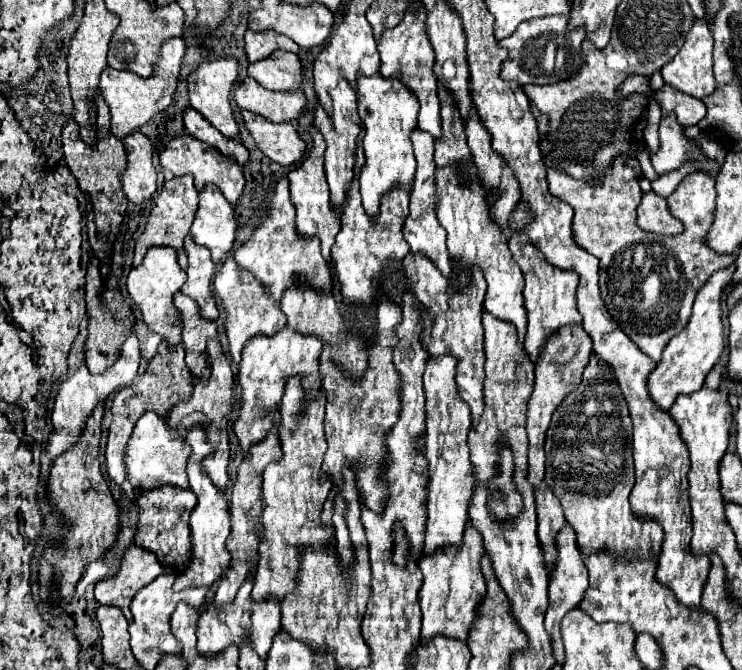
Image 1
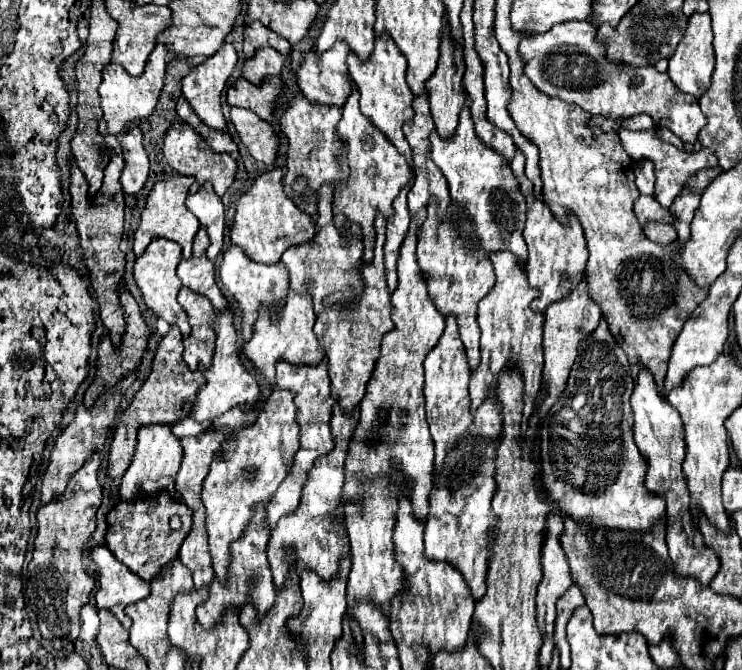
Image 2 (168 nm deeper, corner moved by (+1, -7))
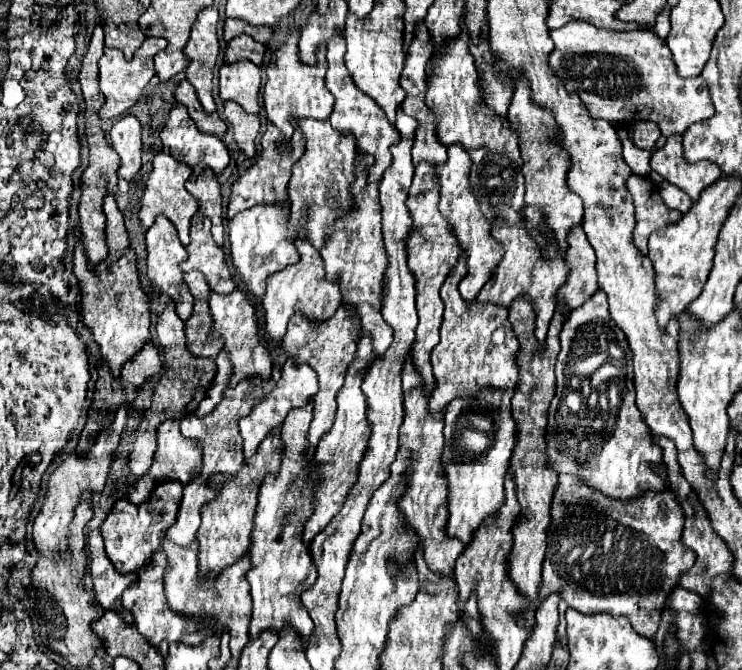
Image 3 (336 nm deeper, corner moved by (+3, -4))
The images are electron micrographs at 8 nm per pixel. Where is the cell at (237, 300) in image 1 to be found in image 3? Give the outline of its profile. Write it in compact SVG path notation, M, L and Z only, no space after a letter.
M276 203L276 205L258 205L252 209L246 209L228 223L232 265L236 267L240 279L242 279L242 289L248 295L252 295L254 299L262 299L262 295L266 291L264 281L272 273L278 273L286 265L292 265L298 261L296 247L294 247L294 243L288 241L286 221L288 221L288 213L284 213L282 207L278 207L278 203Z

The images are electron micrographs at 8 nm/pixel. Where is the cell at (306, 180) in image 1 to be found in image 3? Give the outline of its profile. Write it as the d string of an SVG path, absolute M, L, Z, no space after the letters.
M294 29L290 37L286 39L286 43L274 53L266 71L268 81L264 85L264 109L268 113L268 121L276 125L284 135L284 141L278 143L278 147L282 149L282 155L290 155L290 139L294 135L294 123L302 119L310 119L310 117L326 121L334 107L334 97L330 95L330 91L326 91L326 77L324 77L326 75L326 45L322 43L322 47L318 47L316 67L308 67L300 63L298 59L298 39L300 39L300 33Z

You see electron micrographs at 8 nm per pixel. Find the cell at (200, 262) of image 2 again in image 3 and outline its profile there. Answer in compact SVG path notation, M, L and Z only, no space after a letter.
M196 213L192 217L192 227L190 227L190 245L186 247L188 259L180 263L180 269L186 271L200 271L206 277L206 283L214 293L220 295L230 295L236 285L232 279L230 269L226 267L224 251L218 247L212 239L210 233L210 219Z

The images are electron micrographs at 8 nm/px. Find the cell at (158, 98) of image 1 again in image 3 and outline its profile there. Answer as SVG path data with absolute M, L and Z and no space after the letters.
M148 37L142 43L142 47L136 49L132 61L126 61L122 51L118 51L118 49L108 49L108 47L104 49L104 55L98 61L98 65L100 65L100 89L102 89L104 97L106 97L106 103L98 113L100 119L114 119L114 117L124 115L144 95L144 87L156 75L156 71L154 71L154 55L164 47L166 47L166 39Z

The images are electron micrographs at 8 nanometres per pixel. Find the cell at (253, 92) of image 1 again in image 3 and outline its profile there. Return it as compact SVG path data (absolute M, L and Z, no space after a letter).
M248 61L222 65L220 69L220 97L224 101L236 101L248 113L258 113L260 93L260 67Z

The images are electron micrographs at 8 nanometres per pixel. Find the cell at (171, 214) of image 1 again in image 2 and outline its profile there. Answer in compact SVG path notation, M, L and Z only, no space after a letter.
M164 172L162 176L164 178L160 178L154 184L154 188L150 190L150 194L146 198L146 206L142 210L140 226L136 230L136 254L142 254L144 248L148 246L148 242L154 236L162 236L162 238L178 242L182 246L182 256L190 258L192 240L194 240L194 236L200 228L198 218L186 208L186 196L188 196L190 186L194 184L194 178L192 176L182 176L182 174L176 174L176 172Z

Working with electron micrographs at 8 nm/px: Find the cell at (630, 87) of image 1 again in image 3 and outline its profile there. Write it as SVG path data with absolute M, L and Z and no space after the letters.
M572 21L564 27L550 31L550 39L554 41L554 51L548 55L548 65L554 75L564 83L566 91L578 93L588 113L594 119L606 119L610 123L634 123L640 119L658 123L664 137L684 135L686 129L698 121L708 119L714 113L714 105L706 91L706 85L700 77L680 79L666 43L654 33L646 29L634 31L606 31L598 29L586 21Z

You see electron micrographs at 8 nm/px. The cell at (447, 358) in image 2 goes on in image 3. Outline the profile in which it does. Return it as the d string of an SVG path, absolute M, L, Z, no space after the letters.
M462 255L456 267L444 281L440 295L446 305L444 323L440 327L440 343L432 349L432 369L436 377L436 389L430 395L430 411L442 413L454 399L476 399L482 389L516 389L518 369L514 355L518 351L516 335L508 323L508 311L494 305L466 305L458 291L458 283L466 275L466 257Z

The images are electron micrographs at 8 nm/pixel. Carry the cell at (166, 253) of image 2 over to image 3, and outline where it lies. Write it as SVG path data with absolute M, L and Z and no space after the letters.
M158 215L154 225L146 231L146 275L148 279L152 281L152 285L170 297L170 301L176 305L176 313L182 321L188 321L190 315L192 315L192 295L182 279L182 271L178 267L178 263L182 263L186 259L186 249L184 245L180 243L178 239L178 233L174 229L174 225L164 217L164 215Z

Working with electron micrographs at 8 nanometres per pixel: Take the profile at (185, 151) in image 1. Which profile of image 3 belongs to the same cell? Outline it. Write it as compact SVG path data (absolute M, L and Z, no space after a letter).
M176 105L164 125L164 129L160 131L160 139L162 145L170 151L170 155L174 155L174 159L180 159L182 163L190 165L194 171L194 177L202 171L202 169L212 169L214 175L220 175L228 163L230 163L230 155L226 145L222 143L222 139L212 137L212 135L202 135L196 127L196 123L190 119L190 115L186 113L184 105Z

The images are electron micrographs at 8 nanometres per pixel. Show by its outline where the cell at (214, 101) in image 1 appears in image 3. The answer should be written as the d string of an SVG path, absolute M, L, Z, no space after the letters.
M208 7L198 15L198 21L192 27L192 35L184 53L190 57L190 65L186 67L186 79L194 85L198 101L202 103L206 113L216 111L216 103L212 97L212 79L214 65L220 53L218 41L218 9Z

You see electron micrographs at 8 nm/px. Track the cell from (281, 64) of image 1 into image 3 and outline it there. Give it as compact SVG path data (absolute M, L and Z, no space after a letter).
M240 35L230 41L226 49L226 61L236 63L236 61L252 61L256 65L262 65L266 53L266 45L254 41L250 35Z

